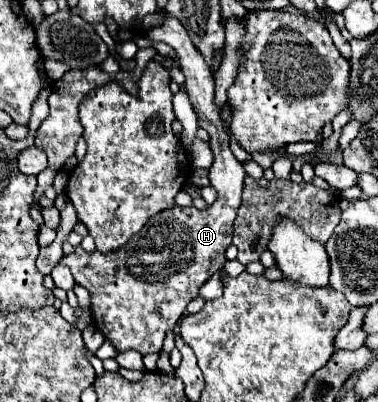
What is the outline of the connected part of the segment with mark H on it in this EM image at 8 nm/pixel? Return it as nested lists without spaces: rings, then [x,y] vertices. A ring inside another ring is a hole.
[[[166,16],[164,26],[148,32],[146,38],[166,42],[178,52],[182,72],[186,76],[184,86],[198,116],[198,126],[210,134],[208,144],[214,152],[214,164],[208,170],[208,178],[216,188],[218,198],[206,210],[174,206],[152,216],[140,234],[132,236],[120,250],[112,254],[86,252],[76,246],[72,254],[64,254],[60,260],[60,264],[70,268],[74,282],[90,292],[94,326],[104,334],[104,340],[110,342],[116,352],[138,350],[140,354],[162,350],[166,332],[176,328],[176,322],[184,316],[188,302],[196,298],[200,286],[224,266],[224,252],[232,244],[232,224],[240,206],[246,176],[242,164],[234,158],[228,146],[228,134],[222,126],[220,108],[214,102],[214,74],[204,56],[192,44],[182,22]]]

